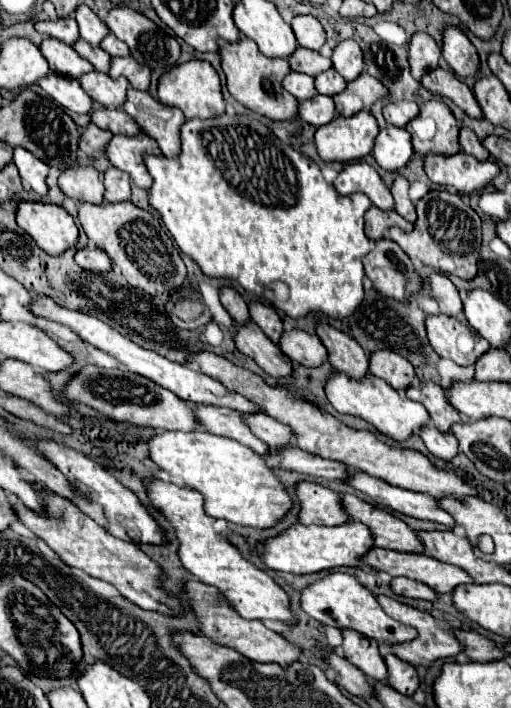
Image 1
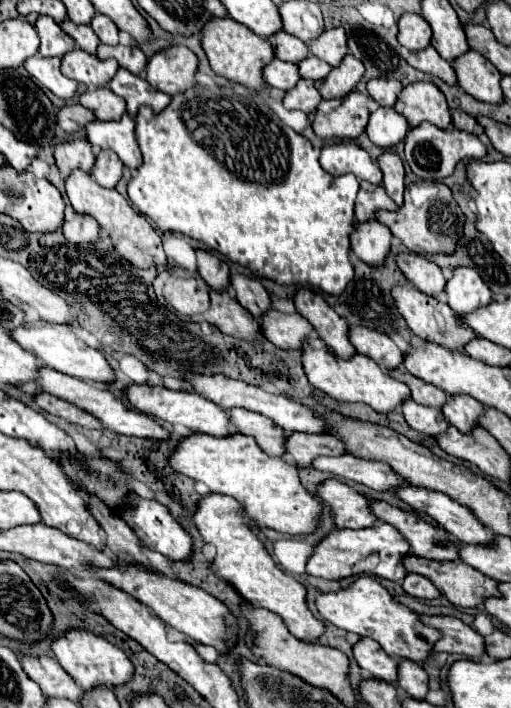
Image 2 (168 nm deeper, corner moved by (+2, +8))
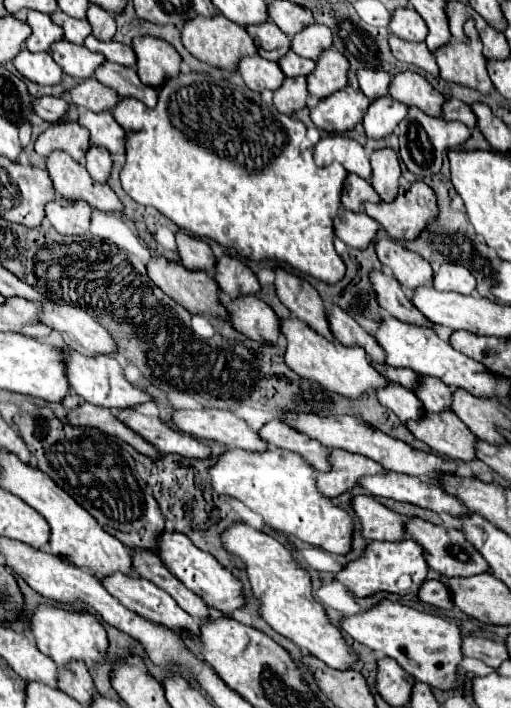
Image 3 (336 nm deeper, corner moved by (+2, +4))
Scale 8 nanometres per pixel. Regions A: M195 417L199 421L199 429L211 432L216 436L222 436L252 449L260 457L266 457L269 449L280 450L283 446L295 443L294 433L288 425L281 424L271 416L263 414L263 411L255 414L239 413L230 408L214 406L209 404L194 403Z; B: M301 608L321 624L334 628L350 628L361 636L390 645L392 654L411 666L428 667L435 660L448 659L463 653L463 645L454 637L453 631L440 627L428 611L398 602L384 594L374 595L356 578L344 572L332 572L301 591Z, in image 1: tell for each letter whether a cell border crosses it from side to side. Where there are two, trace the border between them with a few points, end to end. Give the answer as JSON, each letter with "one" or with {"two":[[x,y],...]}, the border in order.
{"A":{"two":[[240,413],[239,415],[247,427],[269,448]]},"B":{"two":[[375,595],[375,600],[387,615],[410,625],[416,633],[405,642],[390,645]]}}

